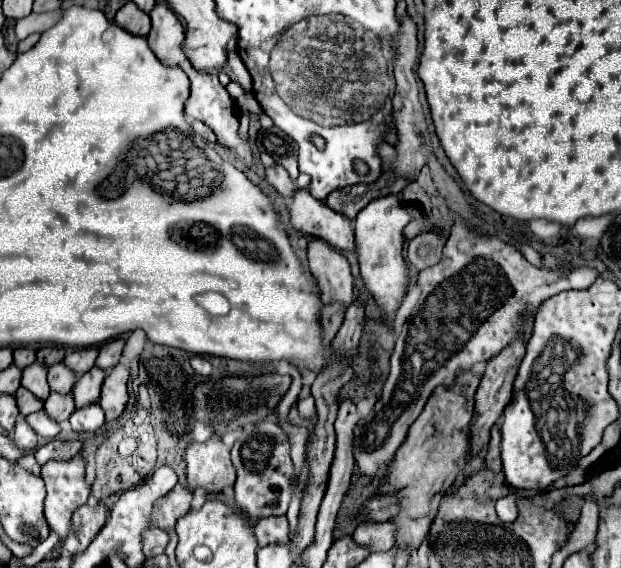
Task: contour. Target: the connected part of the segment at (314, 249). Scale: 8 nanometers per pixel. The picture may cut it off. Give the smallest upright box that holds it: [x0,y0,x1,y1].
[308,238,354,306]

